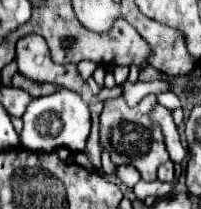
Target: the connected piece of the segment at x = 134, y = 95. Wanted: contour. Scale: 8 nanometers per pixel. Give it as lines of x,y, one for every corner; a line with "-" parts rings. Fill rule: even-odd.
124,81
120,87
122,87
122,97
126,99
128,107
134,107
148,93
160,95
164,91
170,91
170,81
136,81
136,83

